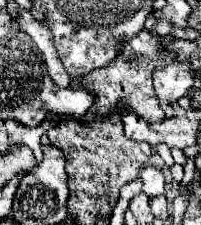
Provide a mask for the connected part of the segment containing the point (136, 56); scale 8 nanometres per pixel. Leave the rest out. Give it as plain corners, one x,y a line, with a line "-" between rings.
142,30
135,36
135,40
129,40
123,48
123,52
117,56
117,60
113,60
111,64
107,64
101,70
93,70
83,78
83,88
87,88
89,92
97,92
97,112
101,112
101,116
105,112
109,112
109,108
113,108
113,104
125,100
125,104
129,104
129,108
143,116
145,120
157,122
165,118
165,112
161,110
155,90
153,90
153,80
151,80
151,72
155,66
159,66
161,62
172,62
176,57
176,53
170,50
161,50
162,38
147,30

